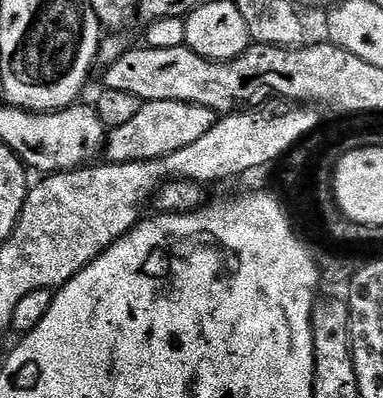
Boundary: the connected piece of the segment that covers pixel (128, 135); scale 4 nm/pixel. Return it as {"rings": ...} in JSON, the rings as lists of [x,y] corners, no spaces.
{"rings":[[[145,101],[138,112],[122,127],[113,129],[107,135],[105,159],[112,164],[132,164],[135,161],[156,160],[192,146],[206,136],[218,123],[217,113],[188,103],[178,101]]]}

